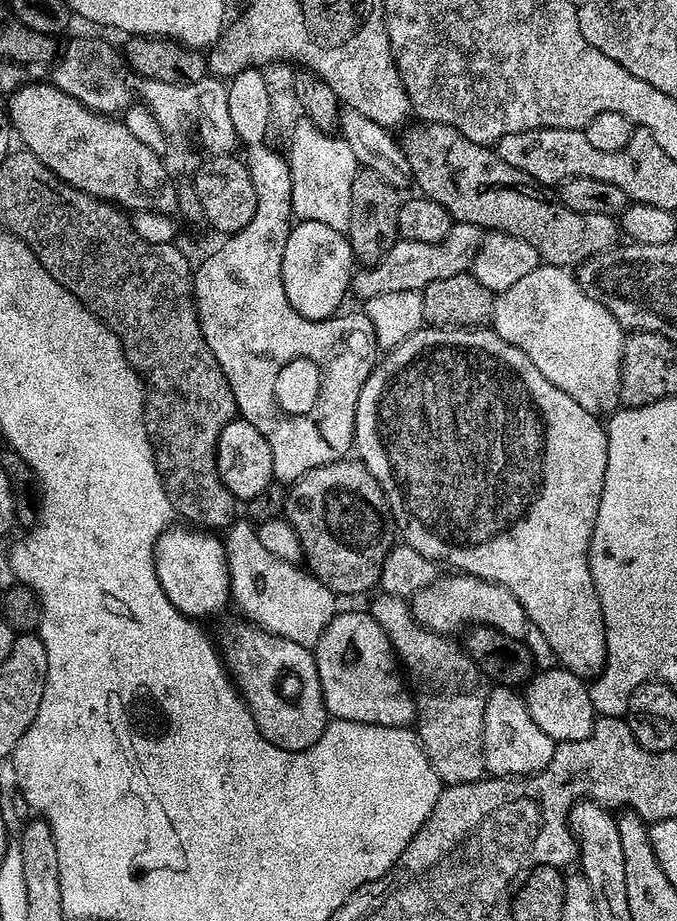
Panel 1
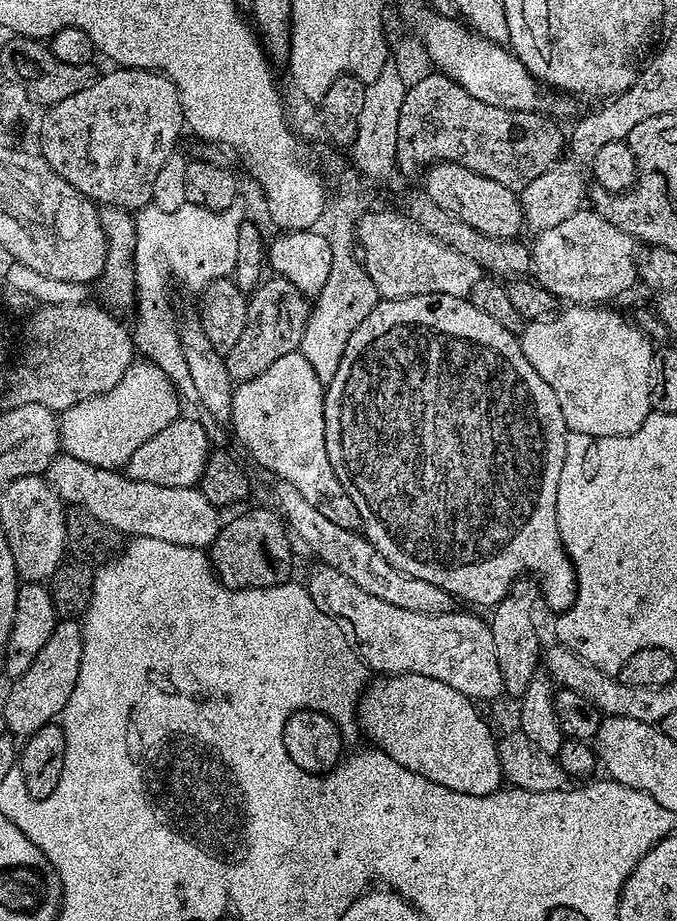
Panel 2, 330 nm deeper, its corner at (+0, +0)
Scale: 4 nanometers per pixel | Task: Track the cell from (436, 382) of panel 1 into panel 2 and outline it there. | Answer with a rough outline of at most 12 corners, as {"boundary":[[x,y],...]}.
{"boundary":[[381,299],[326,454],[394,566],[576,597],[569,433],[517,333]]}

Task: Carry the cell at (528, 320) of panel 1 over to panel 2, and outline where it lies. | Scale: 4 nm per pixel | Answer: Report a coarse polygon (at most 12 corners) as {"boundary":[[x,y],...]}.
{"boundary":[[612,306],[527,321],[569,432],[653,411],[653,341]]}

